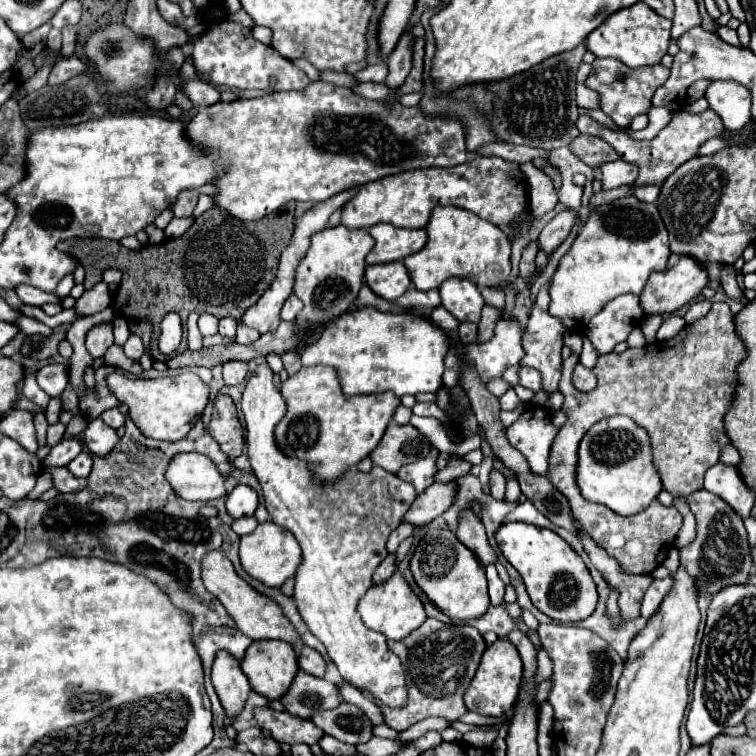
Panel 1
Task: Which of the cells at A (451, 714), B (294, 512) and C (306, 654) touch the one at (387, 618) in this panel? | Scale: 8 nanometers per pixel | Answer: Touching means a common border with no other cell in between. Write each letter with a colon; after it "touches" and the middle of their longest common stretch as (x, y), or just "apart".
A: touches (409, 633)
B: touches (362, 620)
C: apart

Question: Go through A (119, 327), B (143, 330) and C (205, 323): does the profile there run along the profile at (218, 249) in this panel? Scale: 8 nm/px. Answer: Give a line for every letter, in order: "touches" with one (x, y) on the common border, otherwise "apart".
A: touches (124, 318)
B: touches (151, 330)
C: touches (210, 314)

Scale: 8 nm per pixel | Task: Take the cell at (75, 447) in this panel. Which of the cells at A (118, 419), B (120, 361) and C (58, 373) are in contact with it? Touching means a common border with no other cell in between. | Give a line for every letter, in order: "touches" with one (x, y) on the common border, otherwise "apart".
A: apart
B: apart
C: apart

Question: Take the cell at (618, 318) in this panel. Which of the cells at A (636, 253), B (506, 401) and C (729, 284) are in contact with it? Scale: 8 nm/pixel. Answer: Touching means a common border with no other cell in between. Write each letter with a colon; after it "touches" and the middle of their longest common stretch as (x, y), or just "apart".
A: touches (606, 304)
B: apart
C: apart

